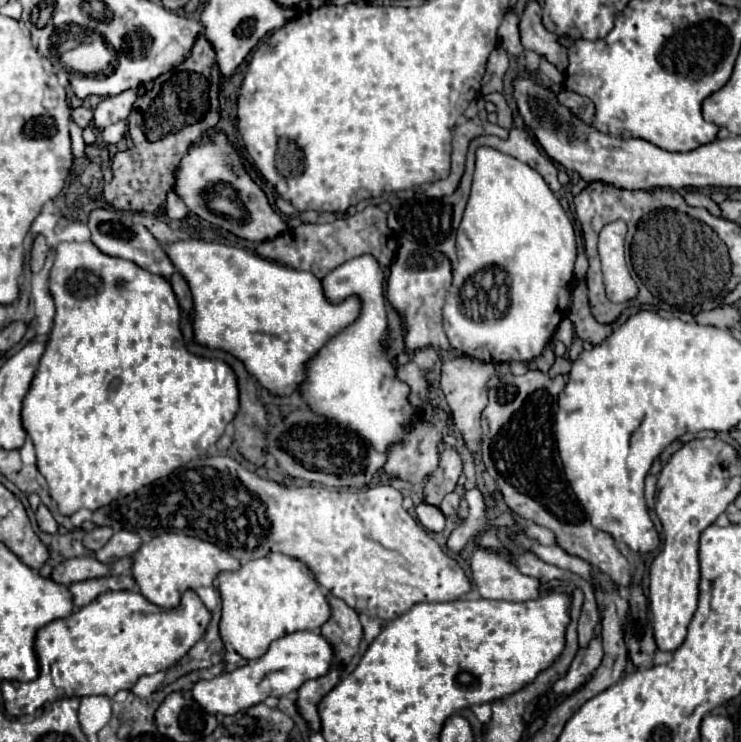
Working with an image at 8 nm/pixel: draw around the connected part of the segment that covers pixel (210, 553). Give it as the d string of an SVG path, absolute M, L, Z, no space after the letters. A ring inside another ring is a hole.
M162 534L142 544L132 556L132 576L140 588L140 594L160 608L176 608L182 592L196 590L200 586L212 586L214 578L222 570L238 570L240 562L210 542L184 534Z

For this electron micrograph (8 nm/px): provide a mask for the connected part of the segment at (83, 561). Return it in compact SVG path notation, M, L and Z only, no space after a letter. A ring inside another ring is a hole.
M80 556L80 558L70 558L64 560L62 564L58 564L50 578L58 584L72 584L72 582L82 582L82 580L90 580L90 578L102 578L108 576L110 568L102 562L98 562L94 556Z

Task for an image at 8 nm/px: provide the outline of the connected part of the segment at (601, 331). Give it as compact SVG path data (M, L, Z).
M576 286L572 290L572 304L568 308L568 318L572 320L574 324L574 330L576 330L576 336L584 342L590 342L590 344L602 344L604 338L610 336L612 328L608 324L600 324L594 320L594 316L588 312L588 300L584 296L584 286Z

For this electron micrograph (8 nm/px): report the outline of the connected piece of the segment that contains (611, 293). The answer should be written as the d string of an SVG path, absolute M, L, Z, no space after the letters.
M616 220L602 228L598 242L606 296L610 302L616 304L632 300L638 294L638 288L628 272L624 258L624 236L626 236L626 222Z

